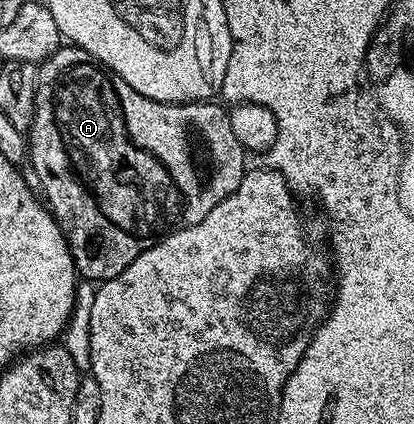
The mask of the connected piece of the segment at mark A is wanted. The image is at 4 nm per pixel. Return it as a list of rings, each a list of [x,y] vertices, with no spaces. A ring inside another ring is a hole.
[[[62,45],[38,66],[35,117],[27,132],[27,163],[33,166],[45,190],[44,202],[69,243],[78,276],[85,281],[104,281],[119,277],[139,253],[161,237],[161,227],[169,219],[177,219],[181,191],[174,190],[162,171],[162,162],[155,161],[152,150],[138,149],[125,139],[123,117],[119,117],[115,97],[97,73],[97,65],[87,62],[81,47]]]

